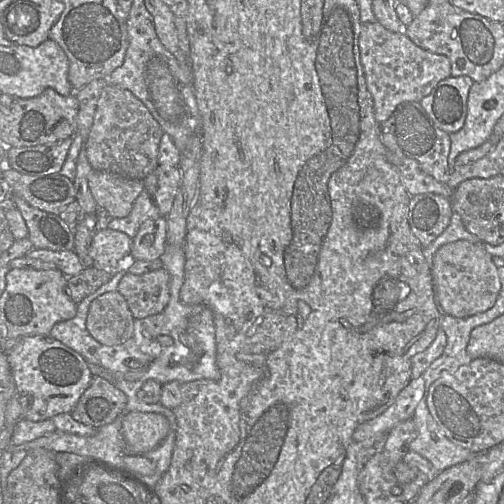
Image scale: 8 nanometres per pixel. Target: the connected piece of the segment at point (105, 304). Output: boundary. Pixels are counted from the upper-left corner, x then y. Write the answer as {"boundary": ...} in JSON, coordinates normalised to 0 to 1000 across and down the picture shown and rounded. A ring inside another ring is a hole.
{"boundary":[[[220,577],[181,599],[171,647],[179,665],[196,681],[230,687],[264,667],[266,637],[246,587],[234,577]]]}

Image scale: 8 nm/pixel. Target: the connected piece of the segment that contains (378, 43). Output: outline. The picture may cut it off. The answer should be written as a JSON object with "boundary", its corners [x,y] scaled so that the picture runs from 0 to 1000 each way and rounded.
{"boundary":[[[750,42],[718,46],[712,93],[728,175],[742,202],[744,236],[752,244],[766,240],[792,206],[833,202],[873,161],[895,151],[895,123],[887,111],[833,95],[804,63],[772,62]]]}

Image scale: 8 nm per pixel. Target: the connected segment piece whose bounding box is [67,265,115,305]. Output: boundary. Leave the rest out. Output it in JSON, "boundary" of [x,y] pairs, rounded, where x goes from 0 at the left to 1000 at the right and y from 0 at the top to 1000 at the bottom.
{"boundary":[[[188,526],[169,530],[153,546],[133,550],[133,571],[141,593],[155,605],[175,585],[212,562],[228,536],[206,536]]]}

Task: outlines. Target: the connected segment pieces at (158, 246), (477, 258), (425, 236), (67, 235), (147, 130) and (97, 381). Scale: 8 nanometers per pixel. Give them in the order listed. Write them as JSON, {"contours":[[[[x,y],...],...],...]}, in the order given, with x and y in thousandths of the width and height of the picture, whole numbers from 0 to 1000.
{"contours":[[[[327,429],[298,433],[282,442],[264,472],[260,514],[312,516],[331,484],[331,435]]],[[[923,476],[887,482],[865,498],[855,546],[869,615],[875,607],[881,625],[907,631],[925,631],[976,611],[994,571],[978,508],[956,486]]],[[[843,383],[813,395],[812,446],[839,490],[851,488],[881,460],[897,425],[895,393]]],[[[30,389],[30,403],[52,440],[56,472],[69,494],[147,496],[147,450],[139,450],[117,427],[81,419],[40,389]]],[[[212,167],[194,196],[187,240],[169,280],[173,315],[185,337],[286,357],[315,329],[323,260],[286,204],[262,183]]],[[[185,746],[141,823],[163,841],[198,849],[244,823],[250,802],[252,786],[246,778],[210,752]]]]}

